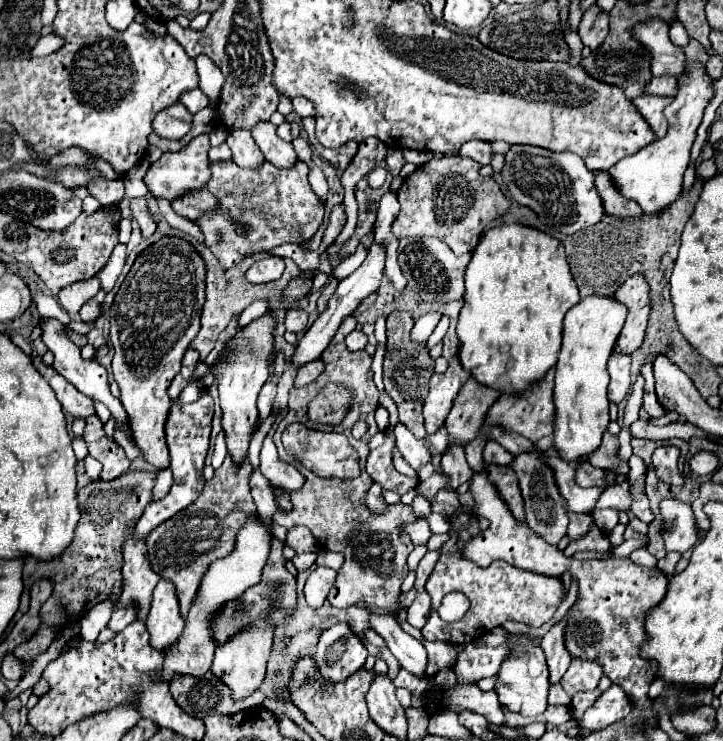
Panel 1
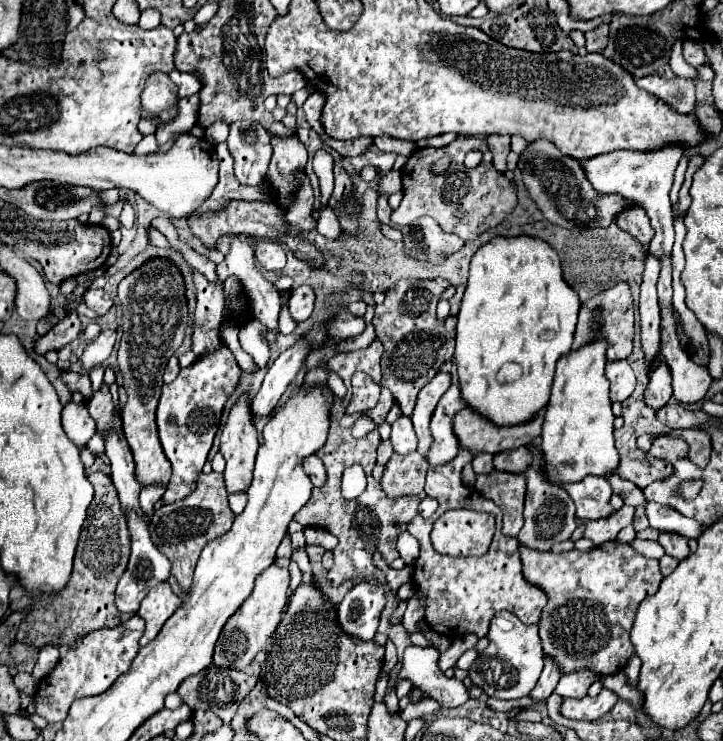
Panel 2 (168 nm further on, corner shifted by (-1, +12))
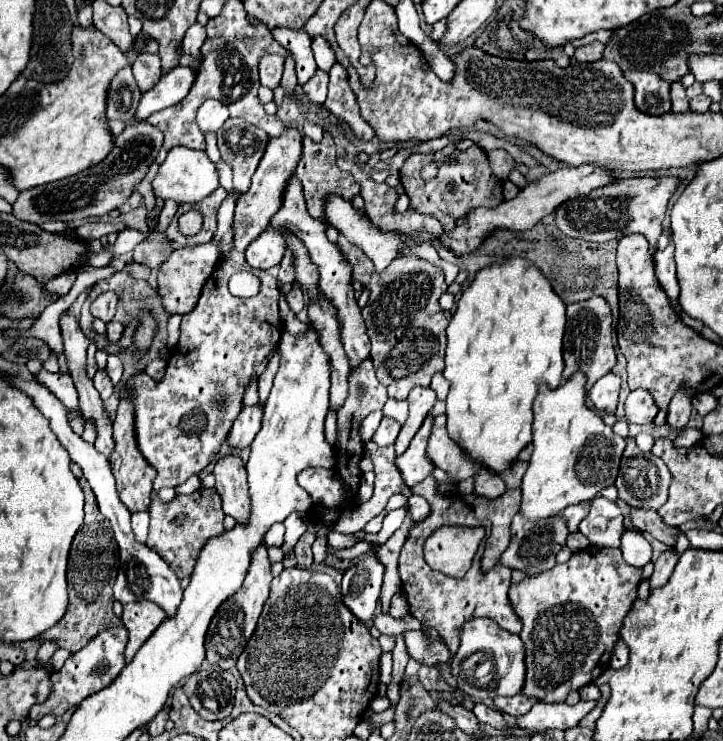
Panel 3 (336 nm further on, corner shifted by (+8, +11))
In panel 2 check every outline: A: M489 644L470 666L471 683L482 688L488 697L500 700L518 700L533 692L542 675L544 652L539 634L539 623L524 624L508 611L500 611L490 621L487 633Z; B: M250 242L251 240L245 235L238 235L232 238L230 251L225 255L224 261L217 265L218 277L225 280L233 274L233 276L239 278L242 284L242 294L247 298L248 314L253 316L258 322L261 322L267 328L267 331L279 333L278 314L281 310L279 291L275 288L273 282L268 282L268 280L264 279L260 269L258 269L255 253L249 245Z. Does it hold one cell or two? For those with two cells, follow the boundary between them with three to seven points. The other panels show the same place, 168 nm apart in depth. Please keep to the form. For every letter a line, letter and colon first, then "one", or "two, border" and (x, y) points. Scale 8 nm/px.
A: one
B: one

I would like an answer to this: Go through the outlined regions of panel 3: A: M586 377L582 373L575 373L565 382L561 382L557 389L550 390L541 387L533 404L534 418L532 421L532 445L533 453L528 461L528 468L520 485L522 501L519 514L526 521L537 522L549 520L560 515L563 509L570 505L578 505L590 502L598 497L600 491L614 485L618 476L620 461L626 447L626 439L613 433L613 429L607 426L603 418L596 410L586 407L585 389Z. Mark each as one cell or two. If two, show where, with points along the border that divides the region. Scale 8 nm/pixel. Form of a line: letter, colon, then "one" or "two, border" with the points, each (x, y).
A: one

